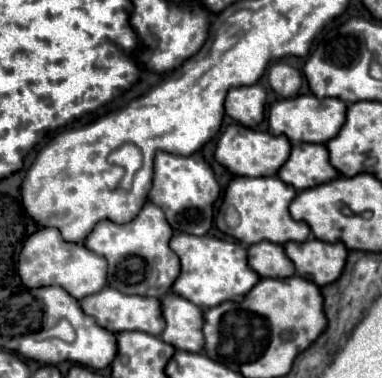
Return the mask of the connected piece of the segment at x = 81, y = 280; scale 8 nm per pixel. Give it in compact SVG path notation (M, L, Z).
M41 227L25 241L23 253L19 253L19 277L23 285L29 289L59 285L71 297L83 299L105 287L105 281L107 281L105 275L107 275L107 261L97 253L91 253L83 243L63 241L59 229Z

